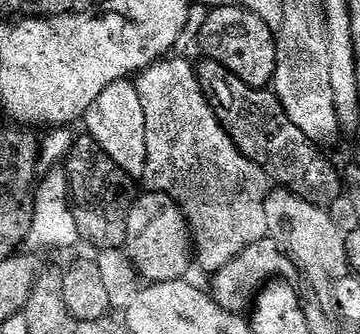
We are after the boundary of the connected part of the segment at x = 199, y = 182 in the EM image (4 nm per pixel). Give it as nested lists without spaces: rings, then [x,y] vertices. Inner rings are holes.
[[[167,57],[152,64],[143,72],[140,72],[135,81],[138,97],[141,100],[141,107],[145,112],[146,123],[146,173],[143,178],[143,185],[146,185],[144,188],[148,192],[165,194],[178,204],[189,226],[194,268],[198,268],[203,273],[217,273],[224,268],[226,270],[233,263],[235,257],[239,256],[249,245],[256,244],[257,241],[267,238],[268,226],[266,224],[263,202],[266,199],[269,178],[261,167],[241,154],[240,149],[235,146],[228,133],[224,131],[197,79],[197,71],[194,64],[183,59],[171,58]]]

